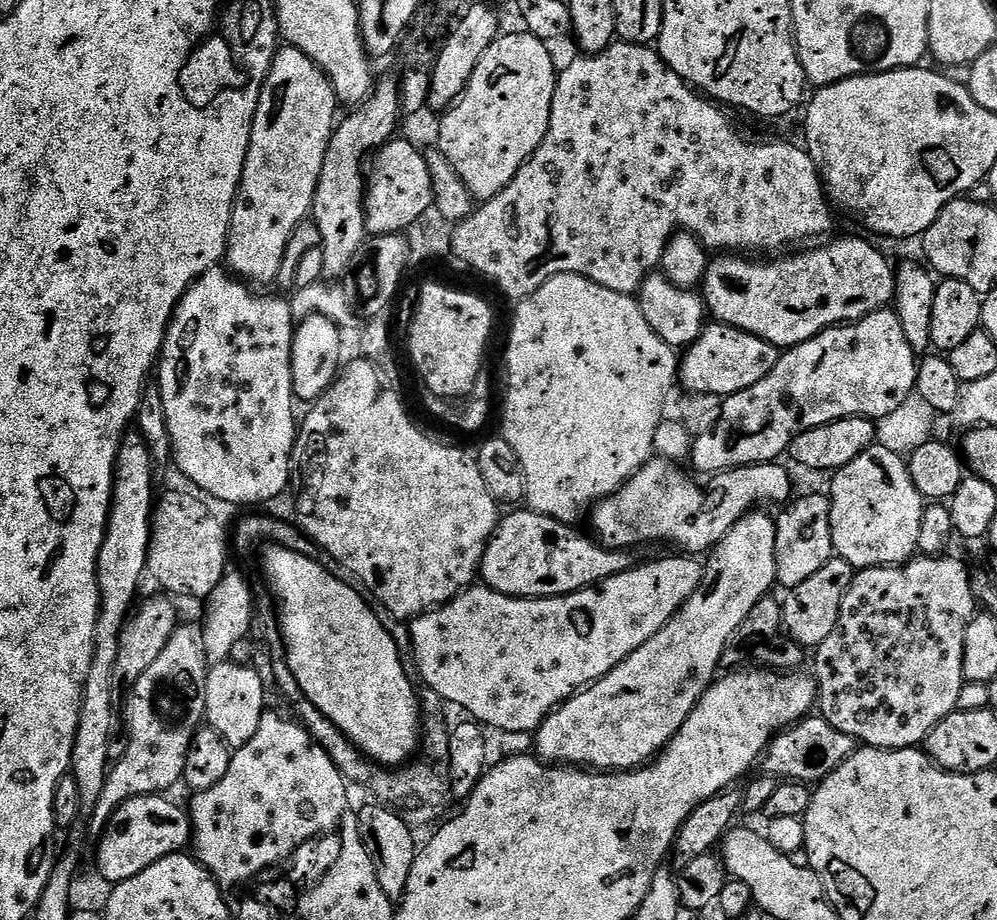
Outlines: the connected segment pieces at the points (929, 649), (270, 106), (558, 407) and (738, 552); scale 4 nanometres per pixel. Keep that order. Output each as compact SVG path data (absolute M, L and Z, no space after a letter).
M952 554L938 556L917 555L907 564L898 564L891 568L862 568L853 575L850 586L842 598L842 610L838 614L838 622L834 630L830 630L830 638L815 649L816 672L814 679L818 689L818 712L834 730L842 730L842 734L850 734L850 738L870 748L915 748L927 741L930 730L942 722L950 713L957 711L958 696L965 686L964 679L964 638L966 626L977 615L976 596L972 593L972 580L968 577L968 568Z
M281 47L258 98L250 146L228 231L226 268L249 285L277 283L279 267L295 228L309 219L322 162L337 123L334 86L302 50Z
M558 274L550 278L538 290L519 301L512 316L512 333L508 336L508 393L504 396L504 429L502 435L518 454L518 462L524 471L524 500L531 511L546 514L550 518L571 525L598 500L605 500L618 491L646 461L653 459L654 434L661 420L665 419L664 403L672 392L672 383L678 380L677 349L666 344L650 328L643 317L639 303L626 294L606 290L598 282L590 282L578 274Z
M767 511L747 512L741 520L734 522L734 526L730 526L730 530L726 530L724 537L718 541L715 548L707 553L706 559L703 561L704 577L698 590L694 590L694 594L690 594L688 601L674 613L670 622L666 622L666 626L662 626L662 630L658 630L658 634L654 634L654 638L650 638L650 642L638 646L638 650L634 650L634 654L630 654L618 666L614 666L614 670L610 670L610 674L589 684L588 687L571 696L563 704L553 708L544 717L543 722L534 733L534 752L539 759L551 762L556 766L583 766L588 770L631 770L647 765L653 757L664 751L664 747L674 738L674 734L678 734L682 722L686 722L686 718L694 710L694 706L700 701L702 694L710 687L713 680L717 679L720 659L733 633L742 626L742 622L746 621L746 616L754 612L760 599L773 591L772 588L776 584L776 521L771 515L768 517L764 512Z

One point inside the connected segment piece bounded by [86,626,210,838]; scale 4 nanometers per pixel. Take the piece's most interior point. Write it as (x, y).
(166, 707)

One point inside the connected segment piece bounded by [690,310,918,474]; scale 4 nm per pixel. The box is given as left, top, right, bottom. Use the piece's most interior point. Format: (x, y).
(866, 368)

